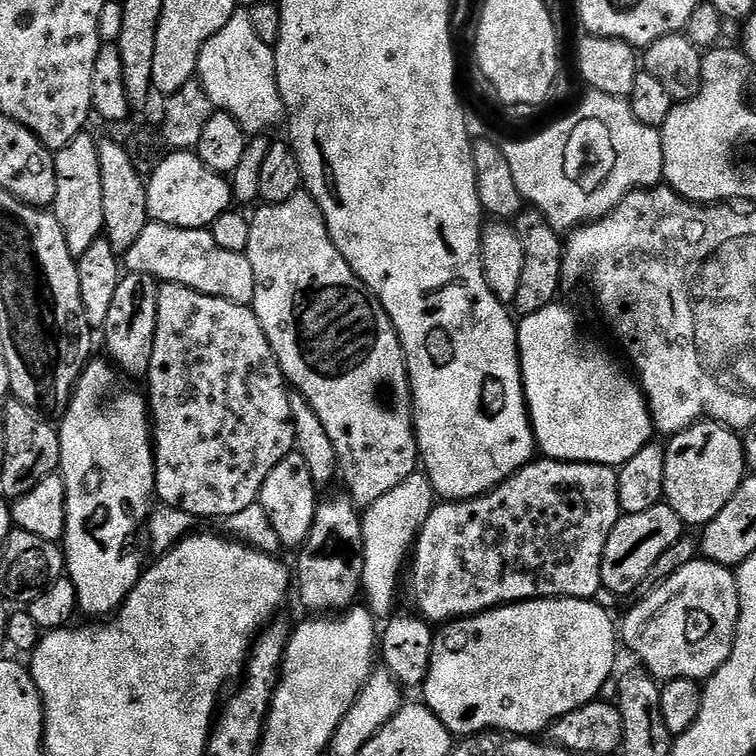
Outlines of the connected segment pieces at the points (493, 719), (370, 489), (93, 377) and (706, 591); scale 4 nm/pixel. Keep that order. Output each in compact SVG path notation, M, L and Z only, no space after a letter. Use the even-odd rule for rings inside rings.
M523 600L521 604L504 604L500 608L489 608L487 612L480 612L476 616L465 616L462 620L453 620L445 624L436 632L434 650L430 658L430 670L422 685L423 703L436 717L438 717L448 731L460 738L471 738L477 734L495 730L500 734L515 734L520 738L528 738L532 732L543 733L548 725L556 723L558 718L570 714L570 710L578 710L578 706L588 704L597 699L604 688L604 683L612 676L612 667L616 664L616 644L618 648L618 628L612 625L612 616L591 600Z
M307 191L297 192L296 195L286 198L286 202L264 204L256 213L251 213L250 242L246 255L250 267L254 269L254 298L250 307L278 358L278 366L282 370L285 381L295 391L300 392L302 398L310 402L310 406L314 406L314 414L318 414L318 419L321 420L326 434L330 434L330 442L334 442L334 450L338 454L340 463L339 475L342 477L342 484L344 480L345 486L348 487L345 489L347 495L351 496L352 503L357 506L367 506L378 502L382 494L394 490L398 482L410 478L410 474L417 471L420 459L420 451L416 445L416 427L412 421L412 387L408 385L408 363L404 357L398 334L392 325L392 319L386 314L380 301L372 295L371 290L356 277L354 270L350 270L346 258L338 254L338 246L334 246L330 238L322 210Z
M89 359L84 366L84 373L78 378L76 388L72 391L72 396L68 400L68 406L59 417L58 431L60 434L60 467L58 475L64 480L64 538L62 541L62 551L66 565L66 575L74 582L76 591L76 607L81 613L84 612L88 618L108 618L115 613L116 609L124 603L124 599L134 590L134 586L140 581L142 563L140 556L136 552L128 552L124 556L124 551L128 548L128 543L136 536L136 531L141 531L142 525L150 515L150 505L154 500L156 490L156 459L152 456L152 425L150 423L150 413L148 401L143 391L135 392L132 388L127 388L125 377L107 359Z
M698 558L694 562L690 562L686 566L682 566L682 570L678 570L670 578L666 578L662 583L655 585L651 589L653 592L649 594L645 600L640 600L628 612L628 617L624 620L624 628L622 624L622 644L629 648L638 659L641 660L643 667L649 676L660 682L677 680L678 678L686 678L697 682L707 682L717 670L724 665L730 658L732 647L734 646L734 638L736 637L736 627L738 626L738 618L740 617L740 599L738 598L738 586L736 585L736 573L731 568L715 564L712 560Z

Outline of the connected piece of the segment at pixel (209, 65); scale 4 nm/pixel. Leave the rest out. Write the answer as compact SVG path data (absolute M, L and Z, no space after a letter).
M247 11L235 12L230 18L230 22L226 22L226 26L222 26L222 30L218 30L218 34L214 34L214 38L210 38L210 42L206 42L206 46L202 46L202 54L196 64L196 70L199 84L208 95L213 109L230 114L240 123L242 130L249 137L255 138L261 134L271 133L271 128L276 128L279 124L281 127L285 123L286 113L282 94L278 90L276 54L273 45L262 42L262 38L258 38Z

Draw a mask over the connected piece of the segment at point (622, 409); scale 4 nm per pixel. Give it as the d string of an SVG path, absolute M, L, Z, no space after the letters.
M557 302L538 310L538 314L530 314L519 321L516 337L520 347L520 376L524 380L524 399L528 401L528 419L532 421L532 432L536 436L537 449L547 459L569 460L572 464L604 464L607 468L616 468L619 465L630 462L642 446L646 446L654 436L652 427L652 415L648 409L648 400L644 397L644 391L640 389L639 383L631 375L627 376L618 365L612 364L612 360L592 340L587 340L580 333L580 324L576 316L567 308L563 302Z

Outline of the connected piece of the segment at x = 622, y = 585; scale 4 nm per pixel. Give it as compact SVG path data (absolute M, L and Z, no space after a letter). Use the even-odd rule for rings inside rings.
M662 502L658 506L654 506L654 510L645 510L643 514L630 514L629 516L621 515L620 521L614 526L614 530L610 530L610 542L606 542L606 550L602 554L602 588L605 593L613 592L616 596L628 596L643 580L647 581L654 570L654 562L658 562L658 558L662 558L662 554L666 554L666 550L670 550L670 546L674 546L674 542L678 542L680 536L685 535L686 525L684 521L678 518L678 514L672 509L667 502Z

